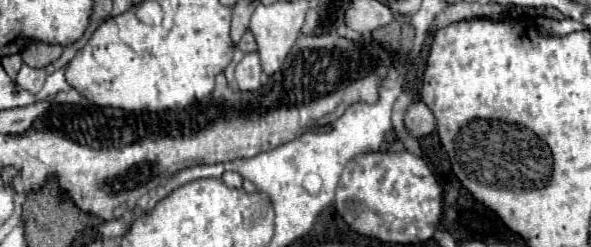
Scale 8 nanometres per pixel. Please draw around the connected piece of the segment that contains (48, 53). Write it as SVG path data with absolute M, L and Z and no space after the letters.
M32 39L20 55L22 55L22 61L30 67L46 67L52 61L56 61L60 57L60 53L62 53L60 45L42 43L42 41Z

